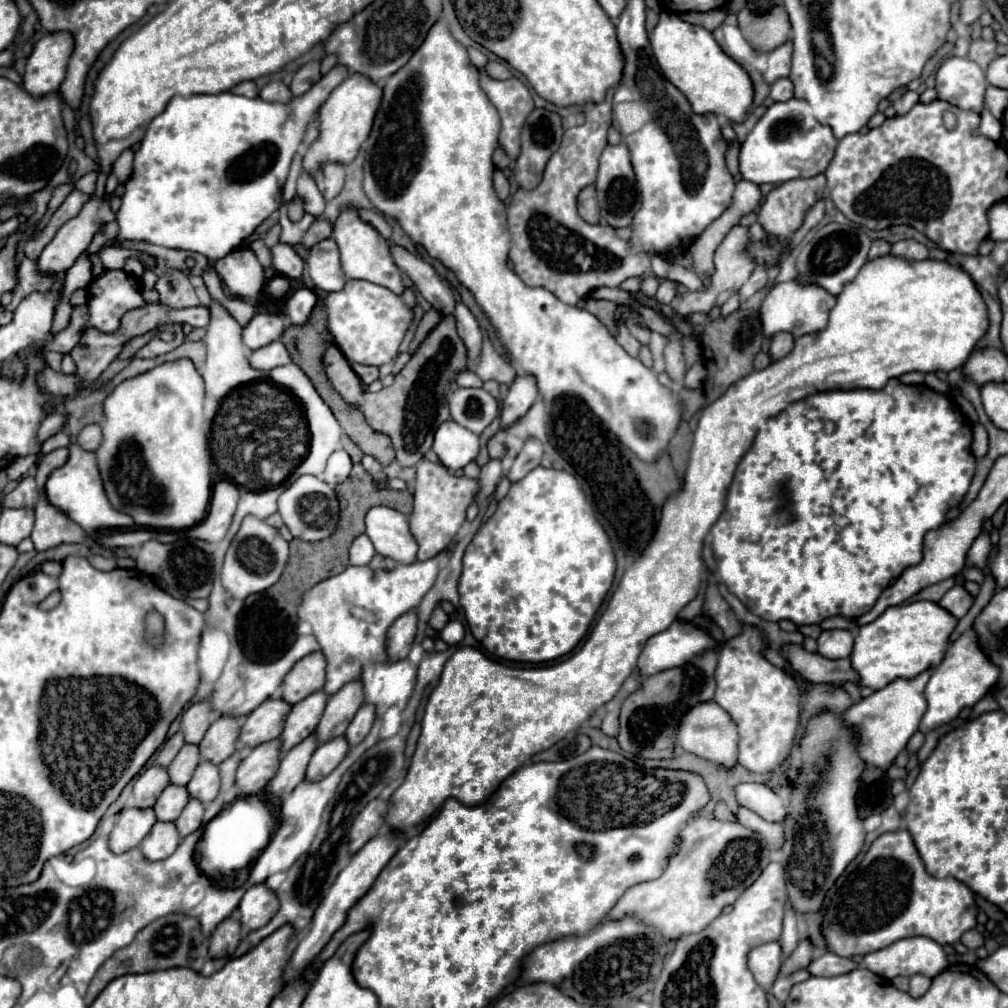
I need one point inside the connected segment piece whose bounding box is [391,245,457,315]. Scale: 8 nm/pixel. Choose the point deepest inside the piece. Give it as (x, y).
(428, 283)

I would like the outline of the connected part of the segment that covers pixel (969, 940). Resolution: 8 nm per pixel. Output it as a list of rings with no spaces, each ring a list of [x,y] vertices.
[[[969,929],[969,931],[963,933],[961,943],[963,943],[967,949],[977,949],[977,947],[983,945],[983,937],[981,937],[981,933],[977,933],[975,929]]]

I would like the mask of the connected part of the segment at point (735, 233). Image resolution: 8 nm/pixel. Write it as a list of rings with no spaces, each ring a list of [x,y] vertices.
[[[735,225],[727,235],[725,239],[721,241],[721,245],[717,247],[715,255],[713,255],[713,263],[715,263],[715,271],[713,275],[709,277],[709,285],[705,285],[705,289],[701,291],[685,291],[681,295],[677,295],[673,301],[671,301],[671,307],[673,311],[677,311],[679,315],[683,317],[689,317],[693,313],[709,313],[713,307],[721,307],[733,293],[739,291],[739,287],[749,279],[751,271],[755,269],[755,263],[753,259],[745,253],[745,247],[749,243],[749,233],[745,227],[741,225]]]

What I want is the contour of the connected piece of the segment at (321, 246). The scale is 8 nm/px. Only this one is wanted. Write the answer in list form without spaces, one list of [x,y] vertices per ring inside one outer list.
[[[333,239],[319,241],[311,247],[307,257],[307,269],[317,289],[321,291],[341,291],[345,287],[345,275],[341,269],[339,247]]]

